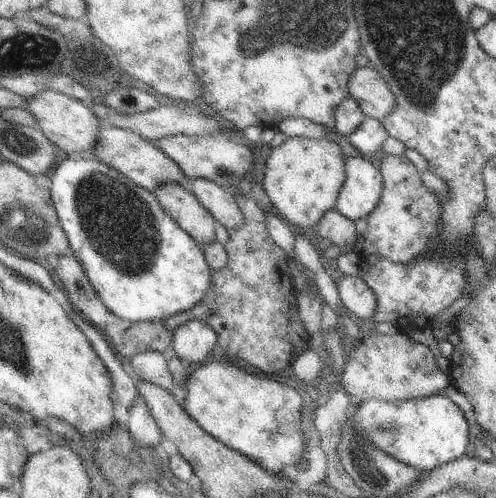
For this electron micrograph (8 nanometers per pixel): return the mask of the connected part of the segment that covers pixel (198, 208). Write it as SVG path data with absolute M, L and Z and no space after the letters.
M168 182L158 186L153 193L162 210L177 222L182 230L188 232L200 247L204 248L206 244L214 242L217 220L188 186Z

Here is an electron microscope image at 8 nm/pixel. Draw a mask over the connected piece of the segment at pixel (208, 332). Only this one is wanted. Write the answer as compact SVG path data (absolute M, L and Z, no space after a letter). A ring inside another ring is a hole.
M190 319L173 333L169 352L187 363L202 365L212 357L212 350L217 343L216 331L201 319Z

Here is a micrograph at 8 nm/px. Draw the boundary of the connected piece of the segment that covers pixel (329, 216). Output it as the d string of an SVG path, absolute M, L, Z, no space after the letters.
M330 209L318 222L318 234L325 236L340 248L348 248L358 241L356 224L342 216L335 209Z

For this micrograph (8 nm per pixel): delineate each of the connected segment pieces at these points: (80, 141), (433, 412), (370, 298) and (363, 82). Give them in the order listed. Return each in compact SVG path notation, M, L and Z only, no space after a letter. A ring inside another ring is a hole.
M54 89L42 90L36 96L25 99L26 110L34 116L37 126L52 144L71 155L77 155L81 151L92 152L96 148L101 127L96 114L90 110L89 104Z
M444 392L428 398L396 402L372 400L355 404L358 414L352 416L352 426L356 428L354 433L362 434L367 446L373 445L421 472L432 472L436 467L458 460L470 448L464 412Z
M344 274L336 279L336 284L344 307L362 320L372 317L378 300L374 291L359 276Z
M373 66L356 68L348 78L348 90L366 118L383 121L396 108L392 89Z

